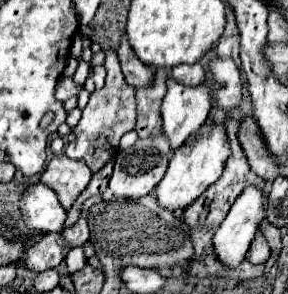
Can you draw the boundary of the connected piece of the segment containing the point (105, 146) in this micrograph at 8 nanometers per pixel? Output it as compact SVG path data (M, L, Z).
M107 47L103 49L103 53L105 53L105 69L107 69L105 87L101 91L91 93L91 99L83 109L83 117L73 129L73 133L77 135L77 143L69 143L65 147L65 153L69 157L83 159L91 171L99 171L115 155L121 135L135 127L135 89L127 85L123 79L117 51Z

